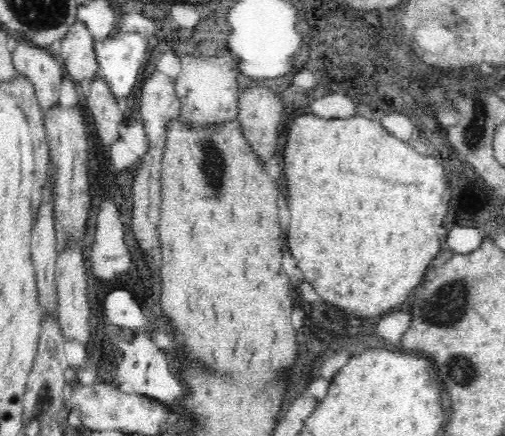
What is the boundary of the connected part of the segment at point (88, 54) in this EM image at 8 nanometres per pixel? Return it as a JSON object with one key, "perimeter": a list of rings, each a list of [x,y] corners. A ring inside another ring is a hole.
{"perimeter":[[[77,19],[63,39],[55,41],[48,49],[49,54],[62,63],[65,74],[77,84],[98,77],[95,41],[86,25]]]}

